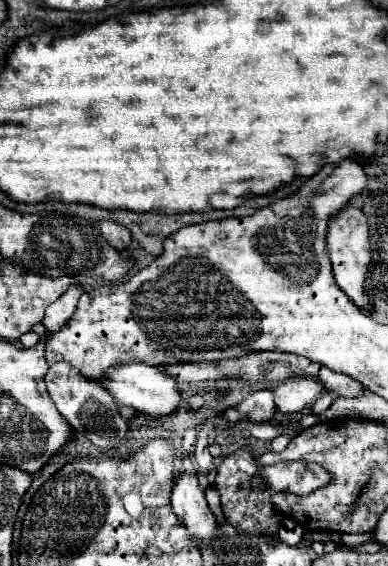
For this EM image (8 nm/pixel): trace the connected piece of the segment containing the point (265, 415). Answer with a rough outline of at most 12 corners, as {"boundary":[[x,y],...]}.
{"boundary":[[258,390],[238,406],[238,418],[266,422],[274,416],[274,392]]}

